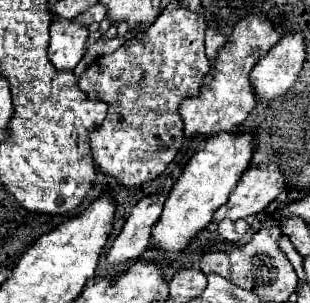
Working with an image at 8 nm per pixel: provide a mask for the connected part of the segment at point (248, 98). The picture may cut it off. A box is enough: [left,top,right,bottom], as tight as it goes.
[179,16,281,134]

